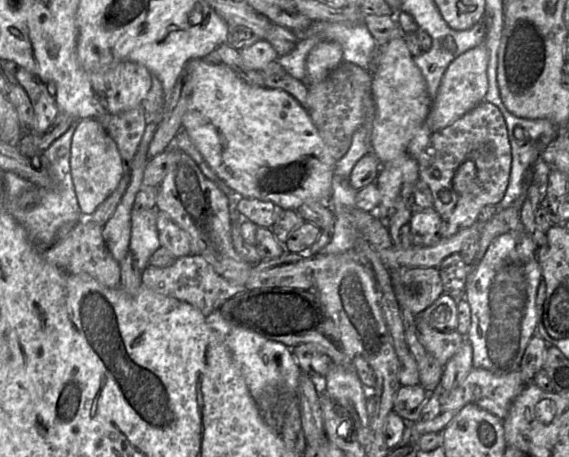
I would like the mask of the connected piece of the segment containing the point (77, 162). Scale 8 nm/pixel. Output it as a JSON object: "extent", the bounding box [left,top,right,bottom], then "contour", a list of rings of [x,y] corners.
{"extent":[70,118,126,218],"contour":[[[94,118],[80,120],[71,143],[70,170],[74,190],[83,218],[95,210],[114,192],[125,174],[126,163],[115,141]]]}

